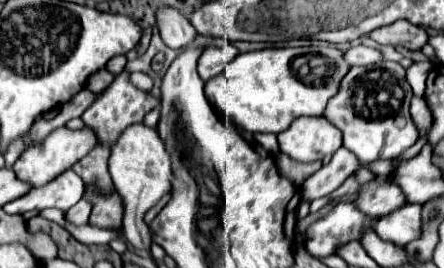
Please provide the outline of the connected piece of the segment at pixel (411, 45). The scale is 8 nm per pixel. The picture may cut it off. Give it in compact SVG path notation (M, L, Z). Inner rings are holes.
M398 19L392 25L378 27L370 31L368 37L380 45L402 45L406 49L422 49L422 45L428 41L426 31L406 19Z

